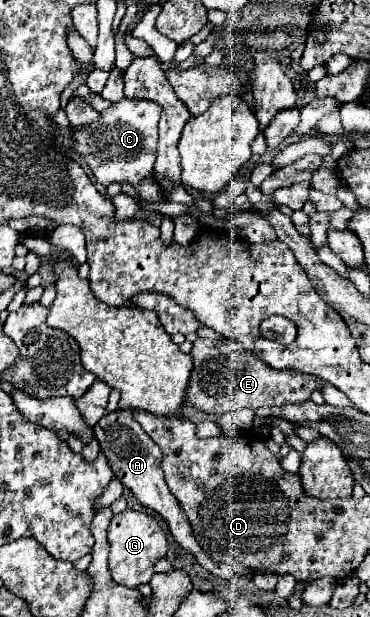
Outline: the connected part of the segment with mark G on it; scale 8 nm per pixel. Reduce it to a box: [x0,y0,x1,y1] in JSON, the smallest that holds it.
[110,510,168,588]

